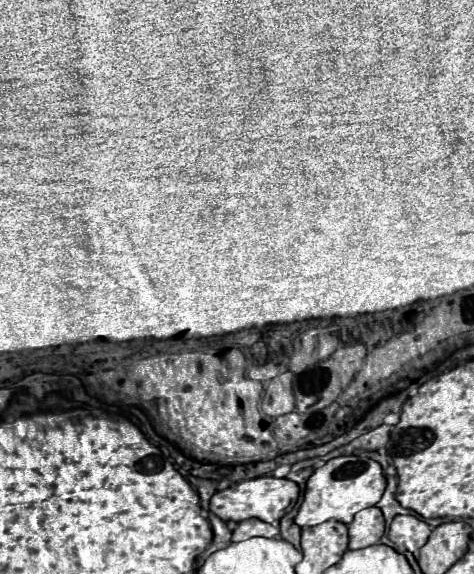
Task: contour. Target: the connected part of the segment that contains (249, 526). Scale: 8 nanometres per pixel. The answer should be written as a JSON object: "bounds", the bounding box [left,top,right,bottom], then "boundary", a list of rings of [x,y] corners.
{"bounds":[232,518,280,542],"boundary":[[[256,518],[244,520],[238,524],[238,528],[232,532],[232,542],[242,542],[254,536],[264,536],[264,538],[276,538],[280,534],[280,528]]]}

